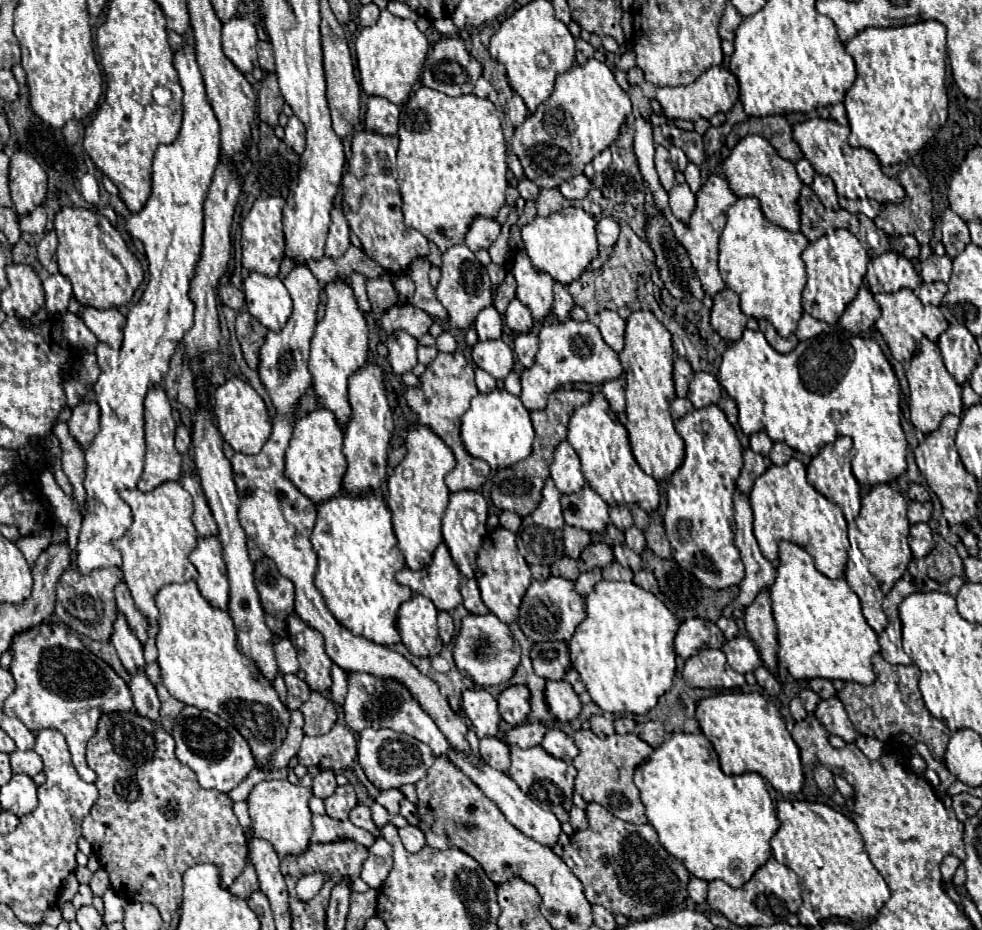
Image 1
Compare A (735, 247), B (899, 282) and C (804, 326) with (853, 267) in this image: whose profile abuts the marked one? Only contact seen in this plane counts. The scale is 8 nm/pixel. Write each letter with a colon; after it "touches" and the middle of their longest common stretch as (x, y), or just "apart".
A: touches (805, 274)
B: touches (866, 271)
C: touches (817, 318)

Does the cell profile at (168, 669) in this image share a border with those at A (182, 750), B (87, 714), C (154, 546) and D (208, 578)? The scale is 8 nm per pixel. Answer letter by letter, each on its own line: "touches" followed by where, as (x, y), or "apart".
A: touches (229, 724)
B: apart
C: touches (158, 611)
D: touches (207, 600)

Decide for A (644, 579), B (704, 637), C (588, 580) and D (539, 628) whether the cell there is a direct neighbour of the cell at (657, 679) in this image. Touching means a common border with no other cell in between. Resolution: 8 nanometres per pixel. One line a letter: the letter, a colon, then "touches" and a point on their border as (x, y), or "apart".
A: touches (645, 589)
B: touches (673, 643)
C: touches (593, 588)
D: touches (581, 621)

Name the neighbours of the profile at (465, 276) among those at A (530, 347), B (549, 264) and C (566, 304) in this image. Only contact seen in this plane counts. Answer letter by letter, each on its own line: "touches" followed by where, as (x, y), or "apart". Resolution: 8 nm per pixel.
A: apart
B: apart
C: apart

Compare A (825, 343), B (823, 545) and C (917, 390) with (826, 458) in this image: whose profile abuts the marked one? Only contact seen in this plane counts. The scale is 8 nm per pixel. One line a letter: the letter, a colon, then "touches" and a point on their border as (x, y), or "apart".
A: touches (849, 456)
B: touches (825, 496)
C: apart

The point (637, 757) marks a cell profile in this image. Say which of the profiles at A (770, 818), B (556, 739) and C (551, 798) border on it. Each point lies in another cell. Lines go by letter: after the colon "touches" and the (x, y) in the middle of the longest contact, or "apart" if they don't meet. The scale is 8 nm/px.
A: touches (639, 790)
B: touches (575, 746)
C: touches (575, 775)

